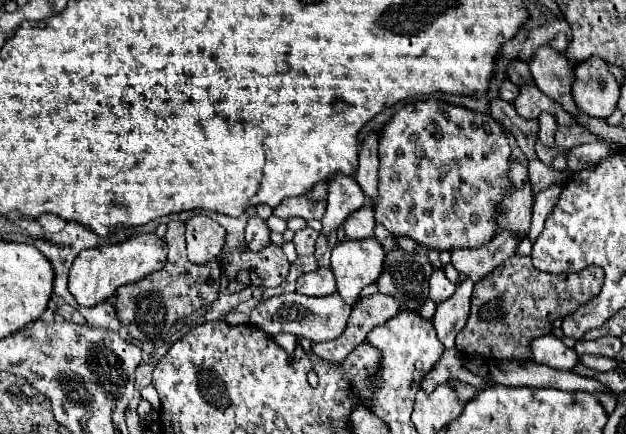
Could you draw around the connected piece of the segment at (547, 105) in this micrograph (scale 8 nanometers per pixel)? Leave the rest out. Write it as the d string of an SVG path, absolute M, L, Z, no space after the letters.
M526 84L520 88L518 98L514 100L514 108L516 108L518 116L524 120L534 120L534 118L538 118L540 112L550 112L556 116L560 126L576 126L578 124L578 120L574 120L574 116L564 112L536 84Z

